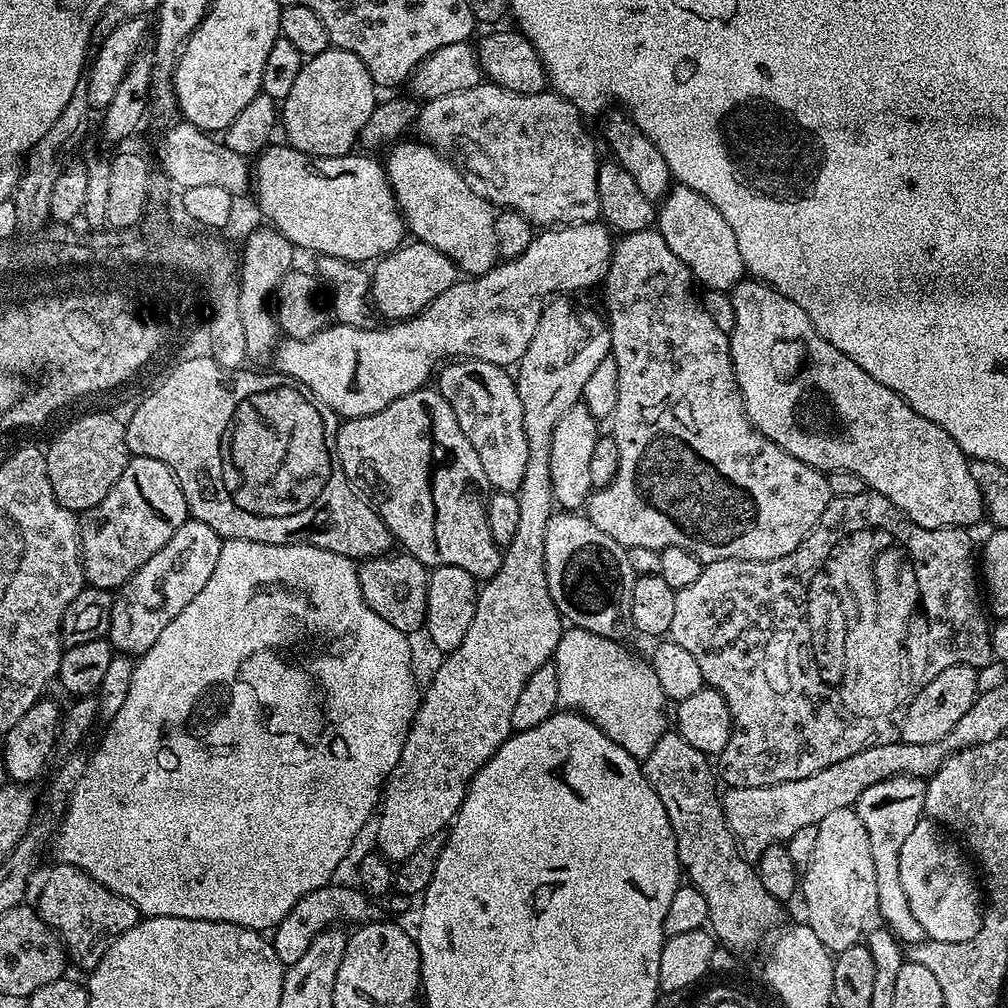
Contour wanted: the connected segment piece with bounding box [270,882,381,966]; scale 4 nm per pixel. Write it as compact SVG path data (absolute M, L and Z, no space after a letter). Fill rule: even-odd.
M339 882L327 884L318 890L310 890L310 894L303 896L294 906L294 910L290 910L290 914L286 914L286 918L282 918L282 922L278 922L271 933L270 939L281 964L287 966L298 962L298 958L306 954L310 942L314 942L314 938L318 938L318 934L325 932L327 928L339 925L341 922L345 925L359 926L379 921L380 908L376 904L379 903L365 896L359 887L347 888Z

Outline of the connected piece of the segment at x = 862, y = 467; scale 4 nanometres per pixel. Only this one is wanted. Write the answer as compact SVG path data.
M745 278L732 289L730 295L736 319L734 330L730 334L734 374L740 387L746 414L752 425L763 436L770 438L770 442L774 442L782 450L786 450L786 454L806 462L806 466L816 468L819 472L858 474L858 478L862 478L871 491L885 496L902 515L907 516L908 519L923 528L968 528L973 526L972 524L978 523L980 519L982 521L985 519L984 499L978 490L978 482L974 482L974 478L970 474L969 457L964 455L958 442L954 442L954 438L950 438L950 434L946 434L946 430L942 430L942 426L930 422L930 418L922 418L922 414L914 411L894 390L890 390L890 386L882 386L882 382L870 378L870 374L866 374L866 370L862 370L862 366L858 366L858 362L846 358L846 354L842 354L842 350L830 346L830 342L826 342L826 338L822 338L822 334L818 334L818 330L814 326L814 322L810 322L806 310L802 310L802 306L790 302L790 298L783 296L777 288L771 288L763 280Z

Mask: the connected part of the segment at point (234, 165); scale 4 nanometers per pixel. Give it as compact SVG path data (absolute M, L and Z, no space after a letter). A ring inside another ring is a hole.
M187 122L172 124L160 136L160 145L156 156L160 159L160 168L183 190L190 186L223 186L230 190L233 198L240 198L250 188L250 160L247 156L234 154L215 135L203 132L198 126Z

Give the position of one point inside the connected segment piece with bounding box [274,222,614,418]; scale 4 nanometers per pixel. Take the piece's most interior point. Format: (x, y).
(356, 371)

